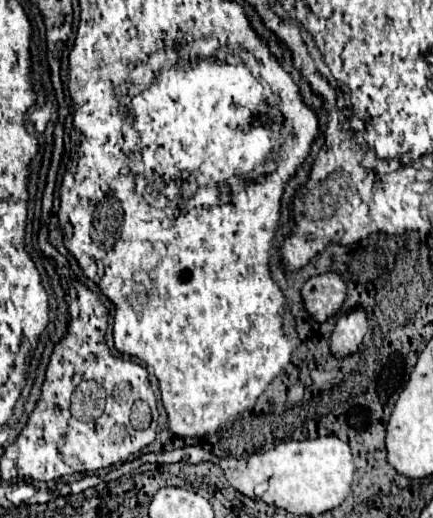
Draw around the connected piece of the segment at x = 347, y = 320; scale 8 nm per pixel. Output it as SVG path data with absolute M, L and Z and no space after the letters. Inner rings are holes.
M357 307L337 319L335 331L331 333L331 353L335 357L345 357L355 353L369 329L367 313L363 307Z

